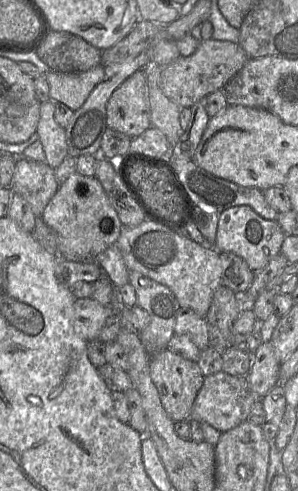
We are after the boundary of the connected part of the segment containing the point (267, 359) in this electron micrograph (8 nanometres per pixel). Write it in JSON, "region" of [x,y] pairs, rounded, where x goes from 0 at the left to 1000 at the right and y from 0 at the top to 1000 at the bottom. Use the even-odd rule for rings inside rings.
{"region":[[[909,695],[883,697],[846,719],[846,741],[826,764],[839,790],[866,813],[886,809],[919,786],[940,780],[943,739],[926,727]]]}

